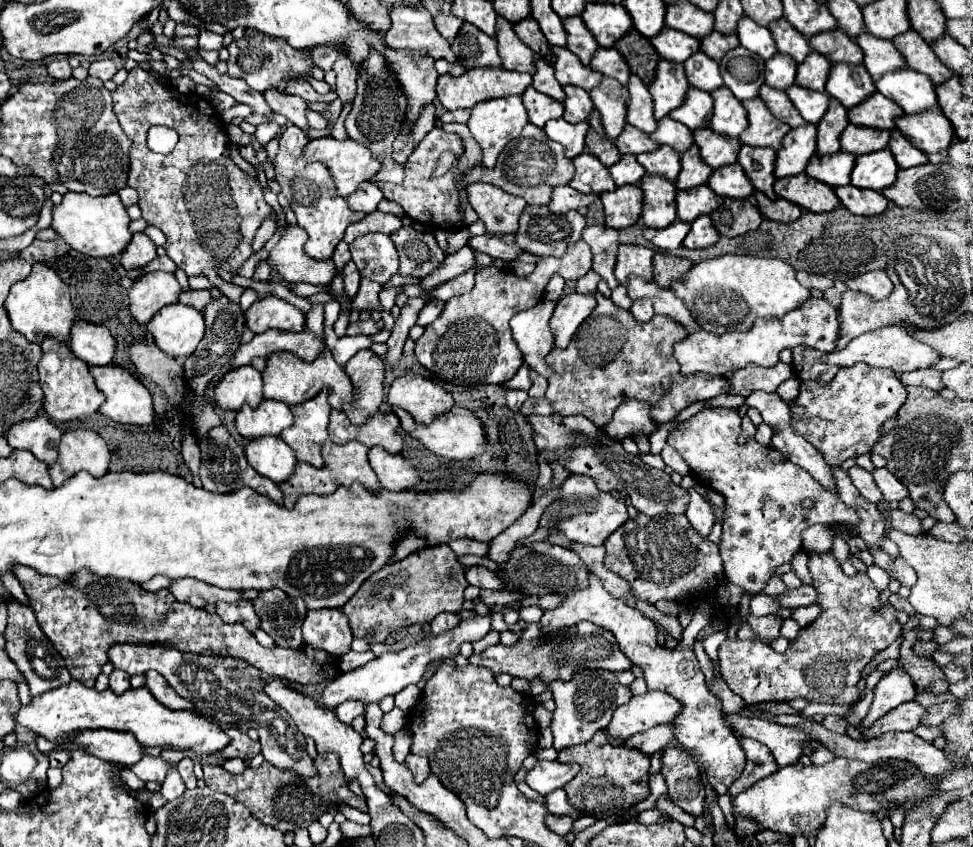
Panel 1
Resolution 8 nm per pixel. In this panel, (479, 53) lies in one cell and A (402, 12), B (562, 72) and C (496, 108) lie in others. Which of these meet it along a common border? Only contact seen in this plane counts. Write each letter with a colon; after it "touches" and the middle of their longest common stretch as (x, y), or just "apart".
A: touches (453, 51)
B: apart
C: apart

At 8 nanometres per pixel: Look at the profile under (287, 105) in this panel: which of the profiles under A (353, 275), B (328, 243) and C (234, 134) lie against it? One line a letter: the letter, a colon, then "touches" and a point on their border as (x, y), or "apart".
A: apart
B: touches (297, 126)
C: apart

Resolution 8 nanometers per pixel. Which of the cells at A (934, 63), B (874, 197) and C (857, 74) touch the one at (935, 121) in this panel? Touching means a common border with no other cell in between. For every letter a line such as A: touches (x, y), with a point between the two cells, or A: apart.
A: apart
B: apart
C: apart

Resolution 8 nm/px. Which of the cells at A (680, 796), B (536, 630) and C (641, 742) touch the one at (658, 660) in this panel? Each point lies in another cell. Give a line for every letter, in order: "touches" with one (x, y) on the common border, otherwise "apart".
A: touches (694, 761)
B: touches (596, 625)
C: touches (674, 731)

